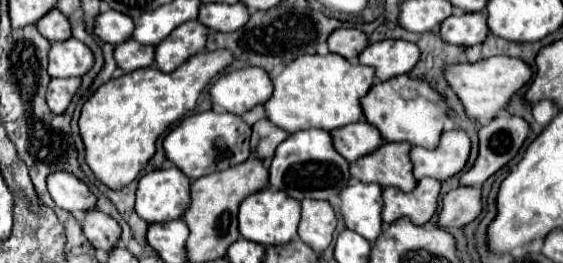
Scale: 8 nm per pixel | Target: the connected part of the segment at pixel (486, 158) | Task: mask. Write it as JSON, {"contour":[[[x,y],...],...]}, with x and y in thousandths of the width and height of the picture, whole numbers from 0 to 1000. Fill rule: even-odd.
{"contour":[[[883,437],[869,475],[851,490],[851,589],[844,627],[819,665],[815,703],[854,711],[879,650],[904,620],[925,567],[940,475],[915,437]]]}

